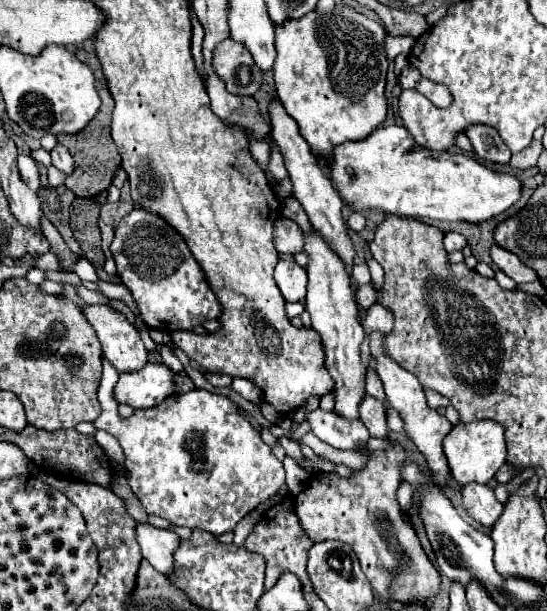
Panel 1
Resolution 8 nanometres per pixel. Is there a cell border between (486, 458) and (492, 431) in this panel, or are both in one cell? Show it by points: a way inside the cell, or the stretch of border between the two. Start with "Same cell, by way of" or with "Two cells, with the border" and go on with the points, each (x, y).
Same cell, by way of (487, 458)

